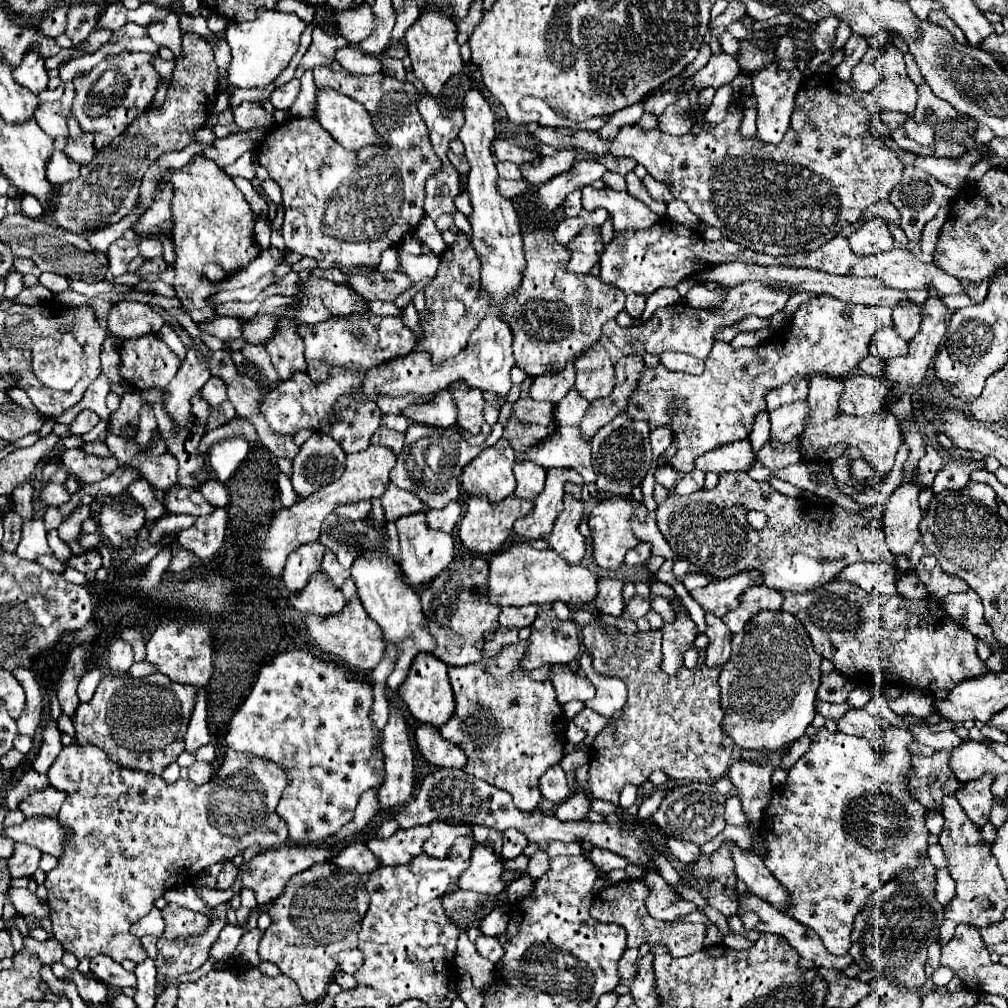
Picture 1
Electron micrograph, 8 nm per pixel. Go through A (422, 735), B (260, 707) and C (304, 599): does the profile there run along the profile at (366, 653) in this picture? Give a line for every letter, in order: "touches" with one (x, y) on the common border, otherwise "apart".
A: apart
B: touches (346, 665)
C: touches (327, 615)

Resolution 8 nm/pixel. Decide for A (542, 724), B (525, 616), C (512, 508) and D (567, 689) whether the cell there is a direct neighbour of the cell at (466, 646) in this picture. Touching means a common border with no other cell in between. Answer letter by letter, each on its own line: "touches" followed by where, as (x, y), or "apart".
A: touches (464, 665)
B: touches (498, 618)
C: touches (476, 554)
D: apart

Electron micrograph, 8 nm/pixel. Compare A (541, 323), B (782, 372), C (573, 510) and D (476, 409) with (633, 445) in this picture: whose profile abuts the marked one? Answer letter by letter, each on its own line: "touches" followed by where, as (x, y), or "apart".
A: apart
B: touches (639, 419)
C: apart
D: apart

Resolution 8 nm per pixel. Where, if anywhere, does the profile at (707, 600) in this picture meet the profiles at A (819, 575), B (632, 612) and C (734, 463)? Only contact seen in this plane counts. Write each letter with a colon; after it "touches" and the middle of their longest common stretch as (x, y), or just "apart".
A: touches (742, 572)
B: apart
C: apart

